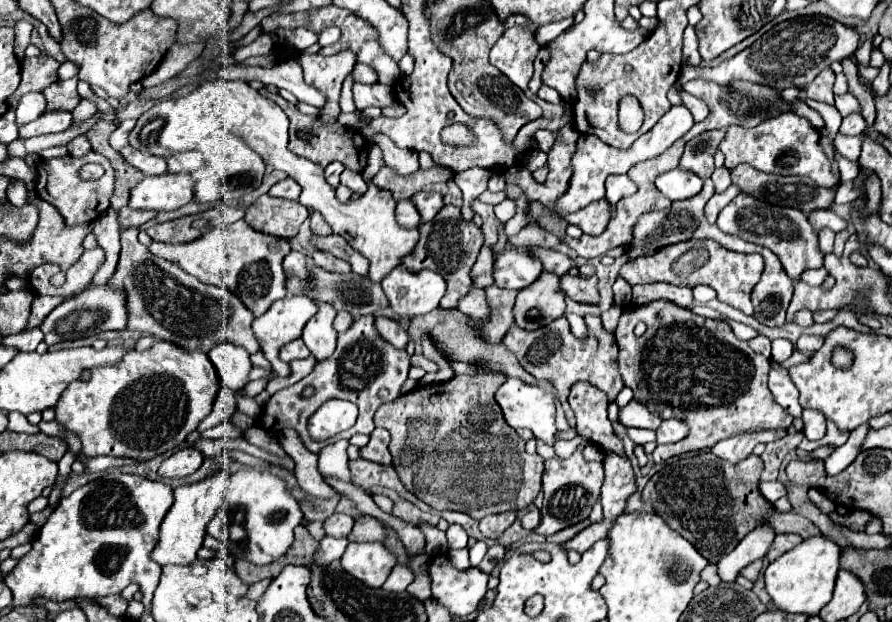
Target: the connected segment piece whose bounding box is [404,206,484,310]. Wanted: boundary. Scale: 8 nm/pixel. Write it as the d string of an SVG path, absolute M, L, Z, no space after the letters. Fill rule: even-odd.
M444 206L442 212L434 220L420 224L418 246L410 256L404 258L404 264L412 272L418 272L422 268L430 268L430 270L442 274L442 278L448 284L448 292L442 298L442 304L438 308L456 310L460 298L466 296L466 292L470 292L470 284L472 284L470 270L476 262L476 256L478 256L482 244L484 244L482 230L474 222L464 222L460 216L460 208Z

